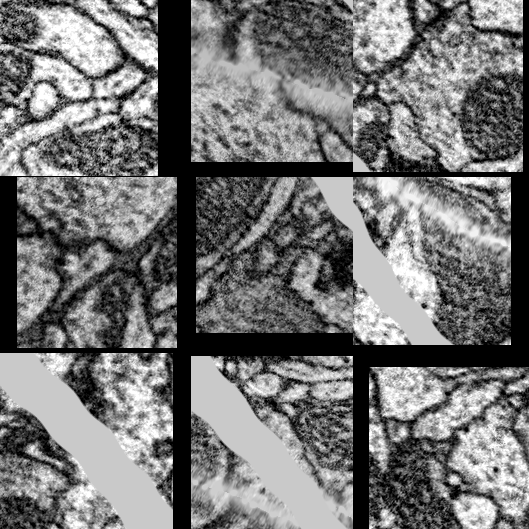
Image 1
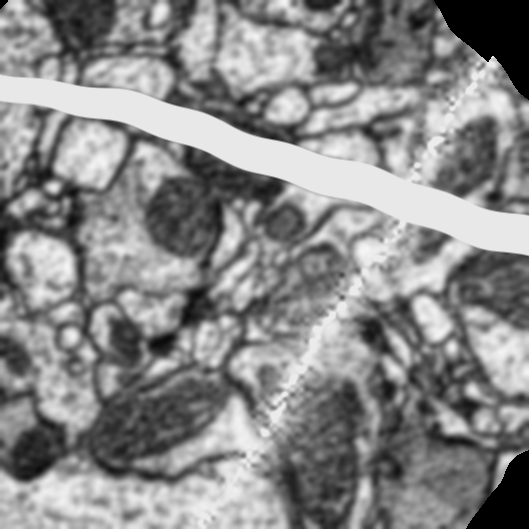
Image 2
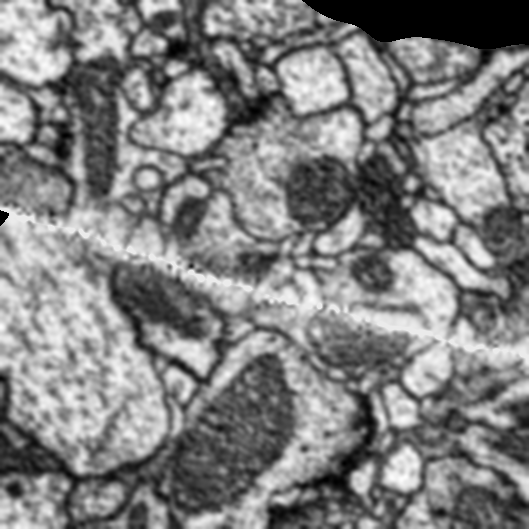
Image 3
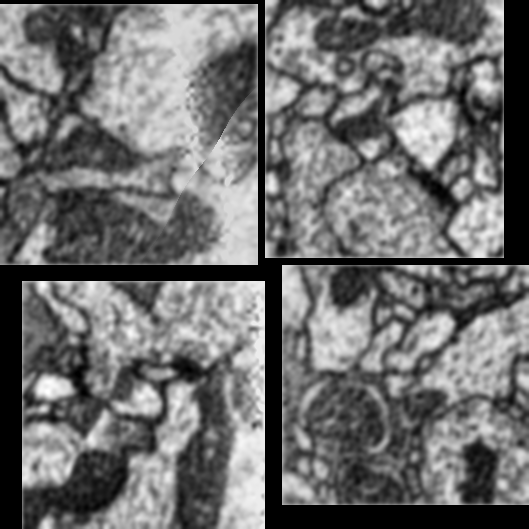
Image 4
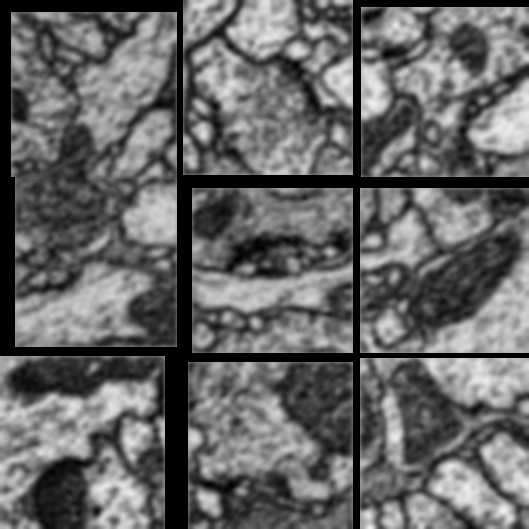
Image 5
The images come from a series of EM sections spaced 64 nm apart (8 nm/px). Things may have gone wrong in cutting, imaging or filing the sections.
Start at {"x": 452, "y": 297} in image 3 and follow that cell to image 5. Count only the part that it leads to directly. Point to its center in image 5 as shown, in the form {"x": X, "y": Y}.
{"x": 211, "y": 227}

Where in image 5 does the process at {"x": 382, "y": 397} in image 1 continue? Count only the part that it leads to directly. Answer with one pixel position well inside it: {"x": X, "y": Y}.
{"x": 207, "y": 5}

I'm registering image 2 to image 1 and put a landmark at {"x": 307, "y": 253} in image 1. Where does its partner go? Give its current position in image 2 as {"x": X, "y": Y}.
{"x": 416, "y": 410}

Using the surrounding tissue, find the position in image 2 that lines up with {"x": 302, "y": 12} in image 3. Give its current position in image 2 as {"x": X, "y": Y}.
{"x": 27, "y": 115}

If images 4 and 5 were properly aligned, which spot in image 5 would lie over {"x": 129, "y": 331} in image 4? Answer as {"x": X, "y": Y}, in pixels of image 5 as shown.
{"x": 258, "y": 425}

